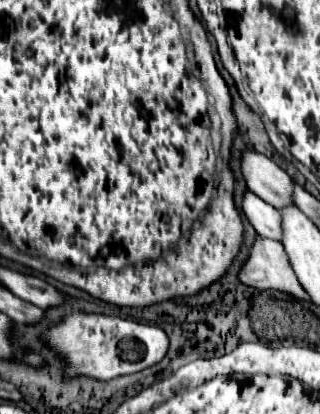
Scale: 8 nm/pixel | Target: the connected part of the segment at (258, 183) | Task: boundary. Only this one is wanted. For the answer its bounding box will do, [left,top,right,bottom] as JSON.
[241,150,295,210]

